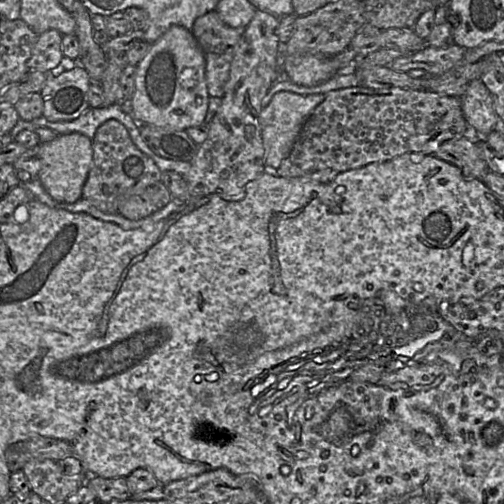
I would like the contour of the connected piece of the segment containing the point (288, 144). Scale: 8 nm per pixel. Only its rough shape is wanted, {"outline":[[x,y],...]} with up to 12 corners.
{"outline":[[275,94],[260,113],[265,165],[278,169],[325,95]]}

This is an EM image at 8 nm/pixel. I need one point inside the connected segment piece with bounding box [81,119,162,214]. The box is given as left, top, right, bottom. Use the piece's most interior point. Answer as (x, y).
(119, 169)

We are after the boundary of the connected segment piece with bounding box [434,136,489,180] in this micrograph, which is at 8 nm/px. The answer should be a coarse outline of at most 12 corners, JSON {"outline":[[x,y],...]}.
{"outline":[[472,136],[446,141],[434,155],[465,175],[489,171]]}

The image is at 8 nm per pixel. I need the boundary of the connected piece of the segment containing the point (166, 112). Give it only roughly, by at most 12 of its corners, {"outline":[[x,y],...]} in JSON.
{"outline":[[173,25],[136,66],[131,117],[186,130],[208,112],[206,60]]}

